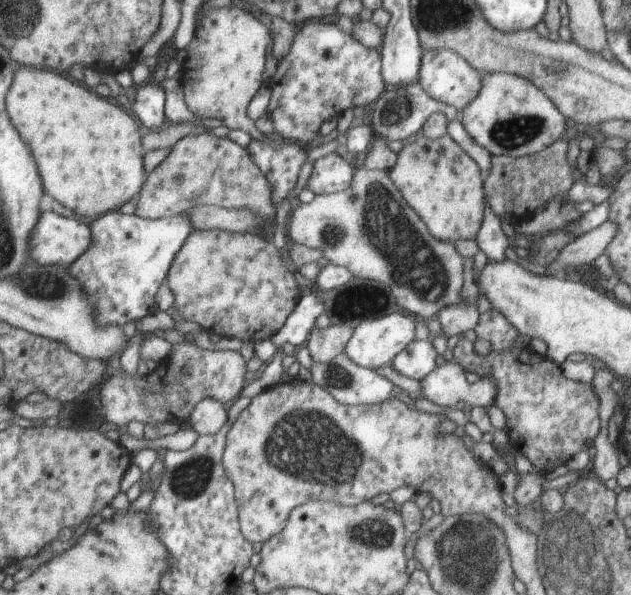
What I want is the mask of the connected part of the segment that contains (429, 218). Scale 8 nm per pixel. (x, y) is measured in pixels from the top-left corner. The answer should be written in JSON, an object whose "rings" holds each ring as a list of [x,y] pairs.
{"rings":[[[420,133],[414,134],[403,142],[402,149],[396,154],[395,162],[388,172],[405,202],[417,212],[417,216],[435,238],[449,243],[453,243],[454,240],[474,239],[482,219],[482,197],[484,197],[480,170],[448,134],[436,139],[428,139]]]}

